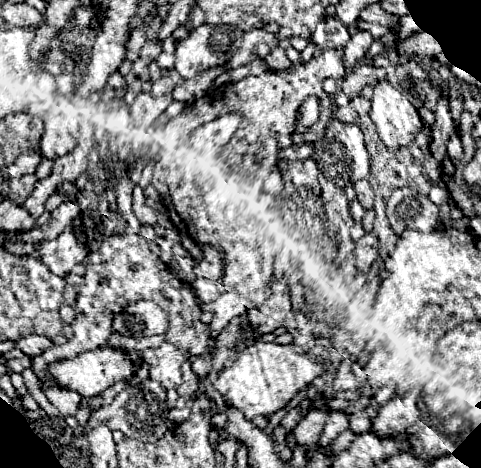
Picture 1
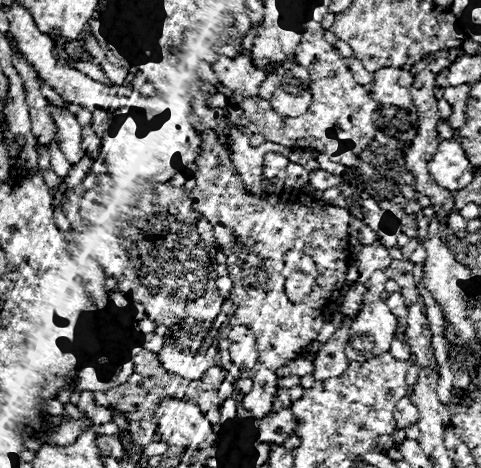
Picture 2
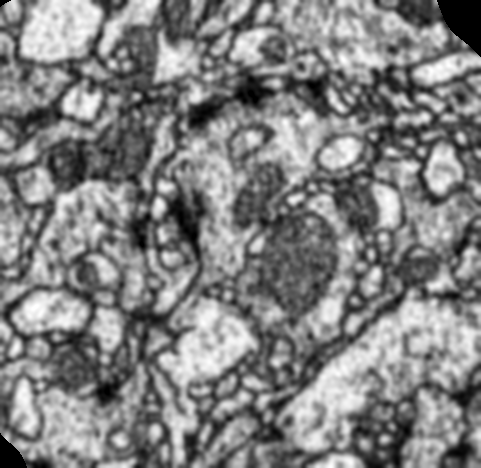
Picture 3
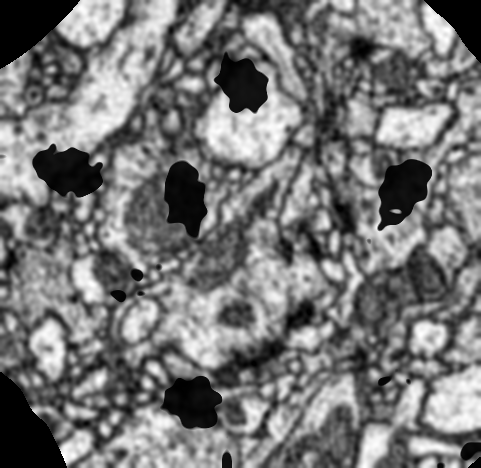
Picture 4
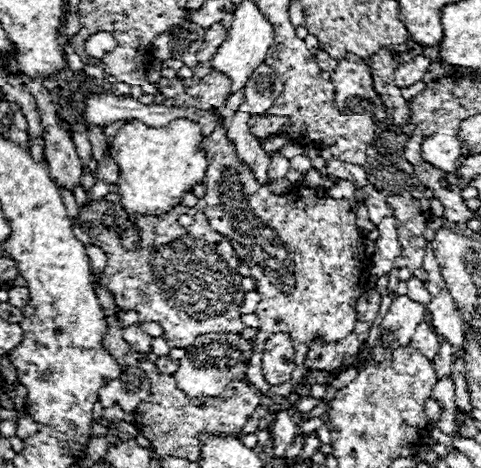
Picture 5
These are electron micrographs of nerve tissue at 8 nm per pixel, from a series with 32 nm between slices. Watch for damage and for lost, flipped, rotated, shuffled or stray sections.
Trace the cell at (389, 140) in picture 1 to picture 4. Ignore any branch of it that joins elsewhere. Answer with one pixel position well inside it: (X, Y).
(48, 348)

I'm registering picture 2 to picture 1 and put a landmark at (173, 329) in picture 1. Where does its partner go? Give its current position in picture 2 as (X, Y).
(266, 108)

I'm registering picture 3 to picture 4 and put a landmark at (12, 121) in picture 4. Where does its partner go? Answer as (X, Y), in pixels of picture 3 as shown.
(431, 385)

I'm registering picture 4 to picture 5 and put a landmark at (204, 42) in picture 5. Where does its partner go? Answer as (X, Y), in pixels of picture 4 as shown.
(399, 90)

